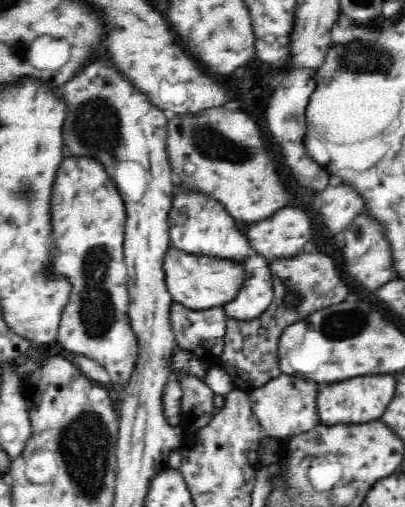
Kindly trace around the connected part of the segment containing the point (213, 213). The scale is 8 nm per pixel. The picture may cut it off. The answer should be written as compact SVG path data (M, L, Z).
M176 182L171 197L171 206L168 212L168 232L170 247L192 255L220 255L231 261L245 261L248 257L256 255L253 247L244 235L244 226L237 222L226 206L208 192L190 188L186 184Z

